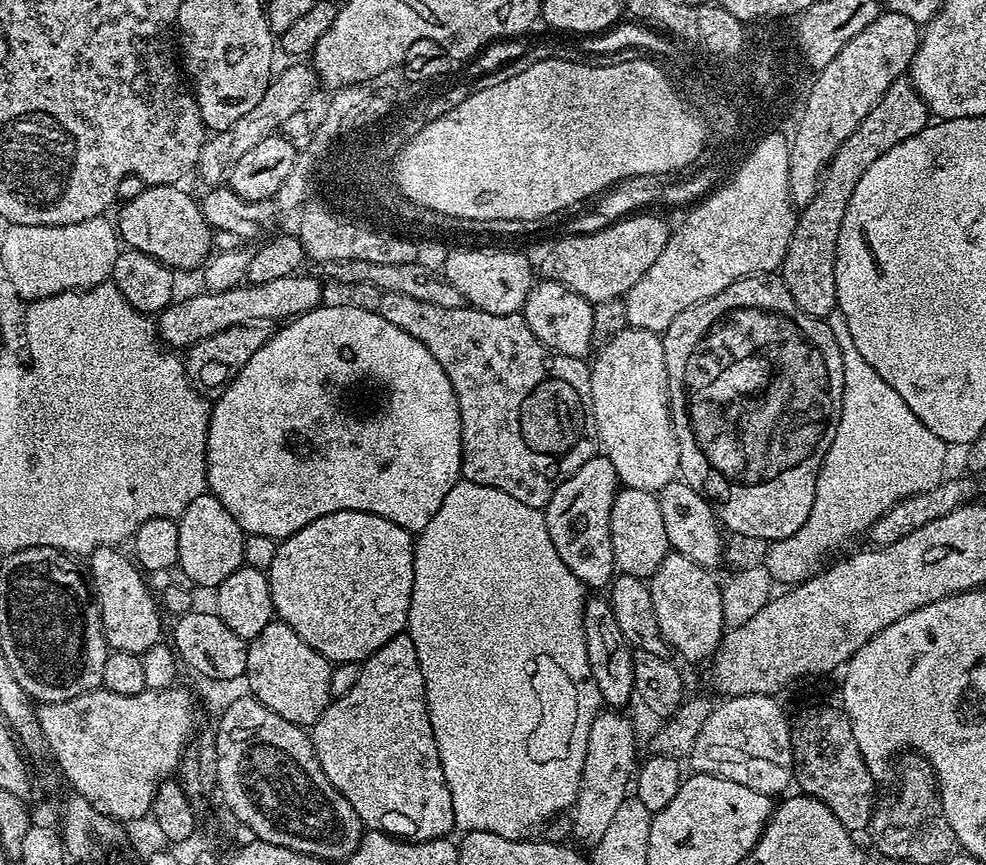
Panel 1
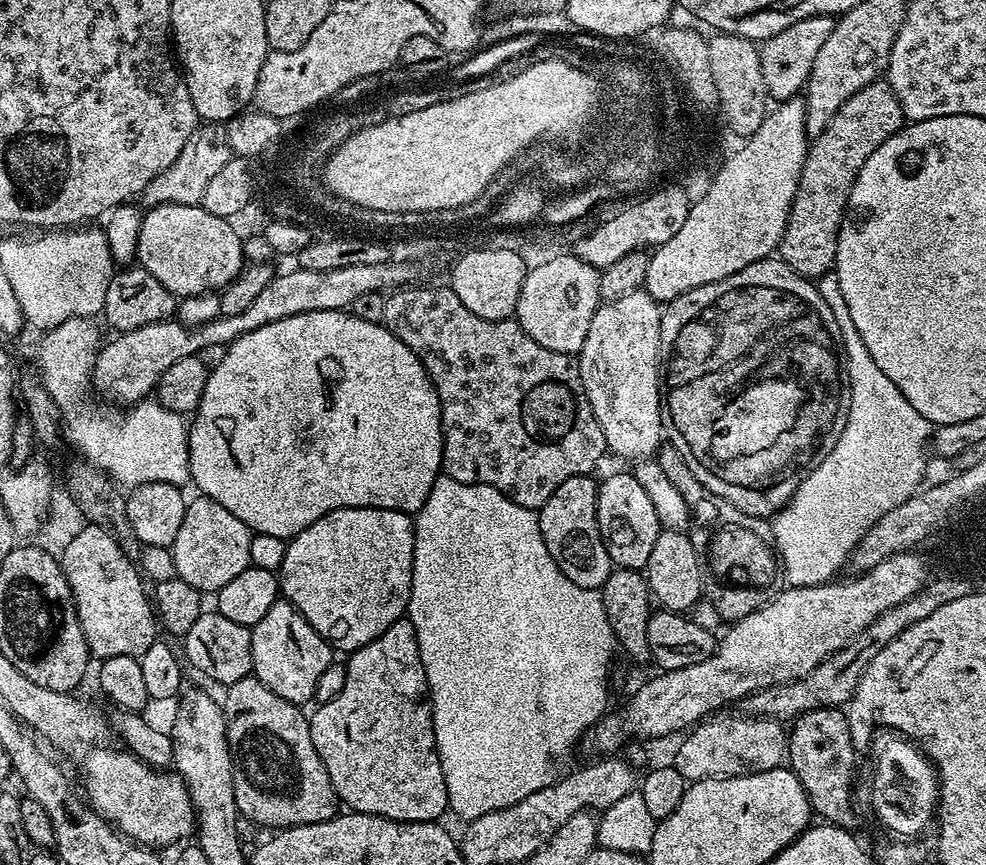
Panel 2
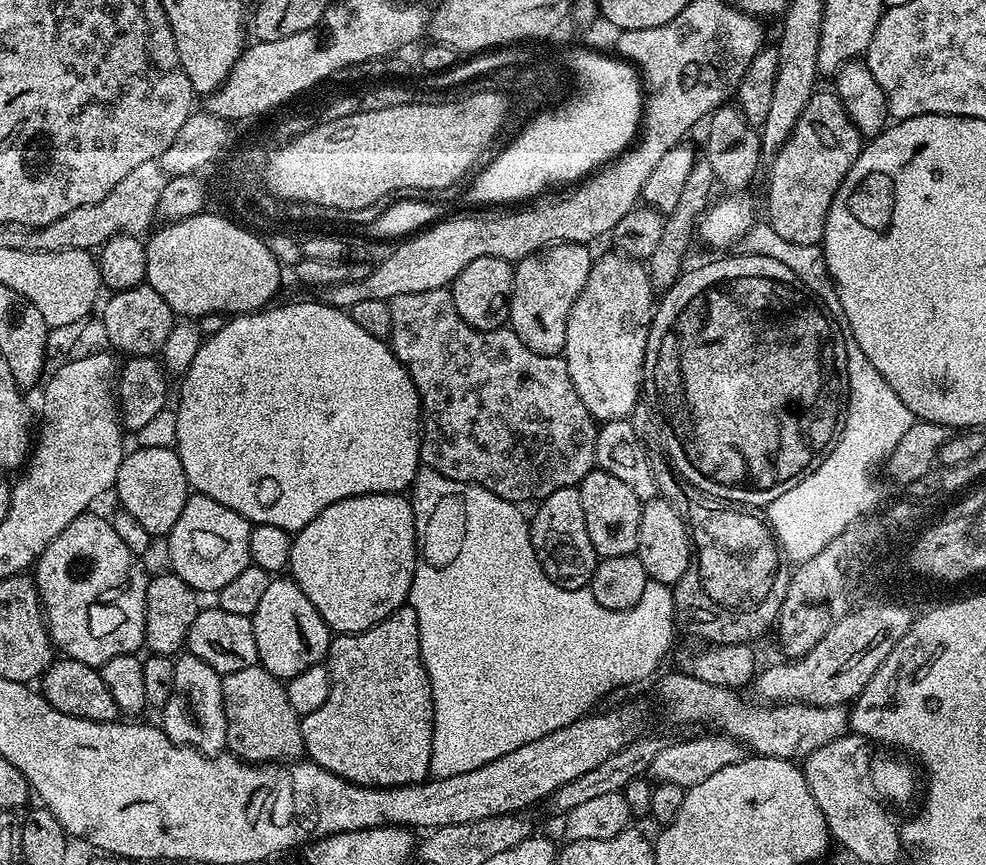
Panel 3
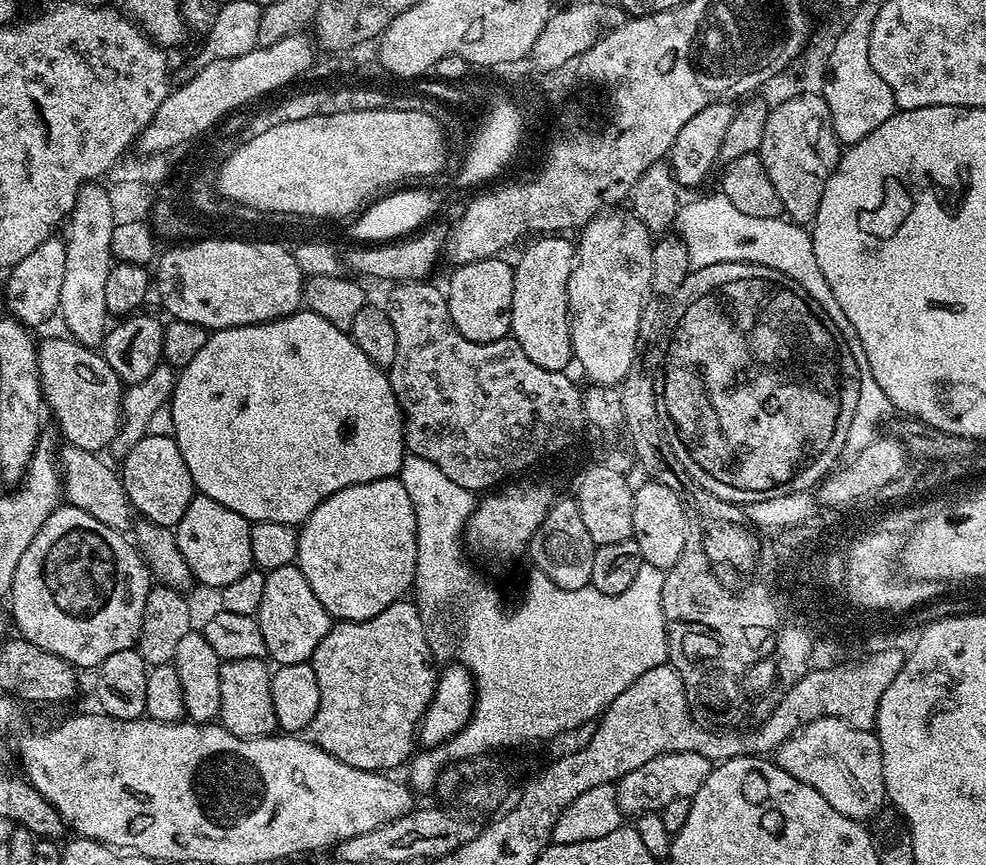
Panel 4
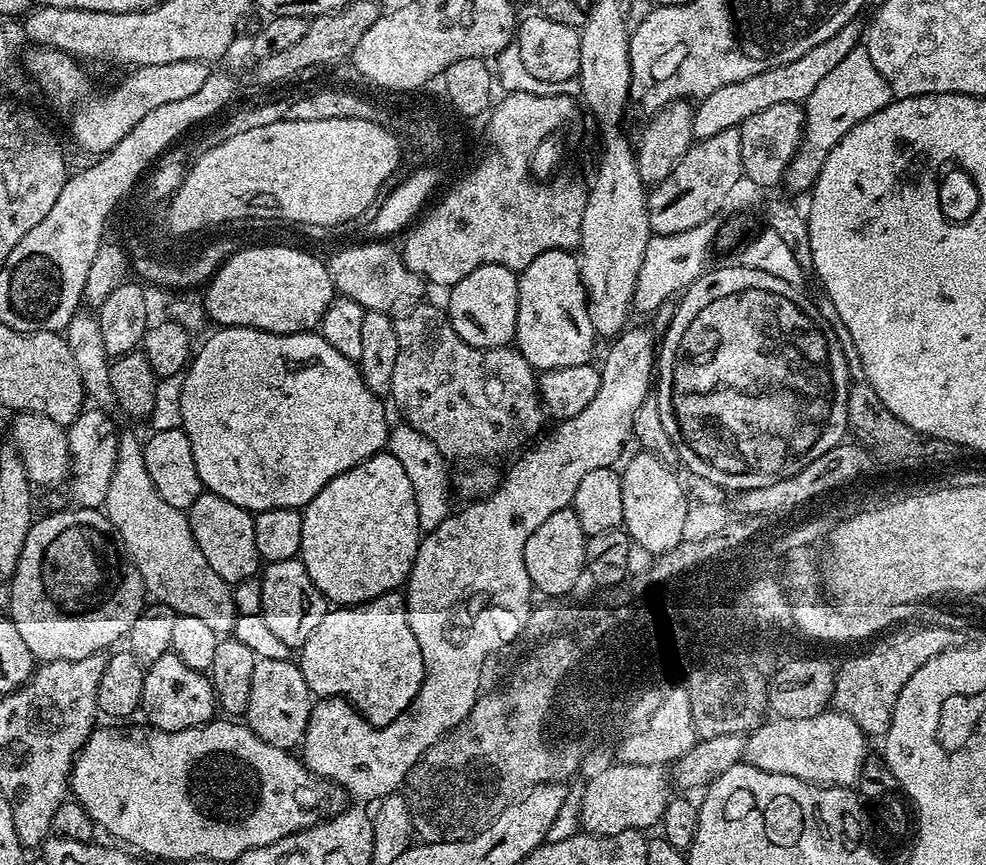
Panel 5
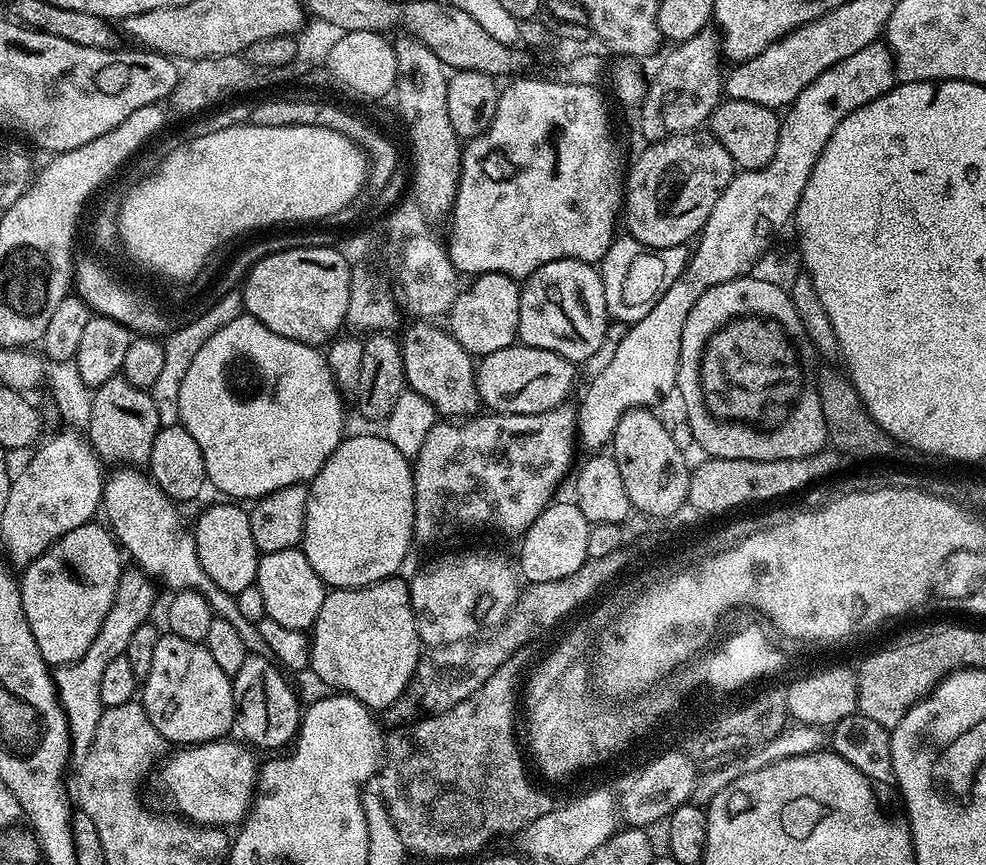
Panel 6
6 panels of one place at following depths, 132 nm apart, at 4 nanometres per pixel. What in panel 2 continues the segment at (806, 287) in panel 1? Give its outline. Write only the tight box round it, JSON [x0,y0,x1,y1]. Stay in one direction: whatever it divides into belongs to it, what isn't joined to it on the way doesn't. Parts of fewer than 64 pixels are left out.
[778,79,906,278]

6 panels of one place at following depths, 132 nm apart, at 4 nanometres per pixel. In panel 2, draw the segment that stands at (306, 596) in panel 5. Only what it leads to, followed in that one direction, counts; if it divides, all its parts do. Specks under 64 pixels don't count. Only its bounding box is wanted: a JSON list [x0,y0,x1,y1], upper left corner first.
[252,599,334,705]

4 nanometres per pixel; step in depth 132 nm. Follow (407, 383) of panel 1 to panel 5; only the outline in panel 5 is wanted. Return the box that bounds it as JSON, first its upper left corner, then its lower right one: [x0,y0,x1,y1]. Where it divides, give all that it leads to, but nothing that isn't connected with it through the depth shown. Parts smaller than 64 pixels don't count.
[182,327,390,514]

